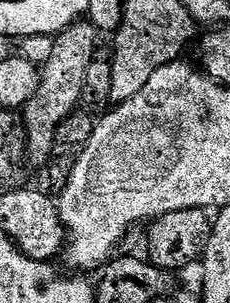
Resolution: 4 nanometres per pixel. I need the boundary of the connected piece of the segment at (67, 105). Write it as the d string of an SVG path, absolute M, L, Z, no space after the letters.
M78 20L54 37L51 58L41 70L41 83L23 108L25 143L29 149L29 162L44 167L55 148L57 129L82 105L83 88L87 84L87 68L95 61L99 31L92 22Z

